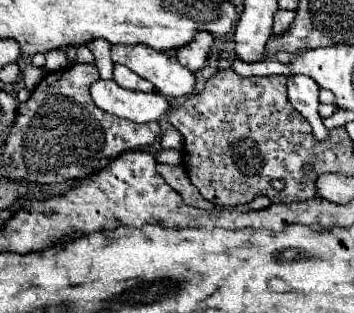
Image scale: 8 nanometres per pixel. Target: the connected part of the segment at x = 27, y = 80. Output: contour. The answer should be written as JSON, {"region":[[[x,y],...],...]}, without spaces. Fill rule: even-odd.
{"region":[[[29,64],[22,70],[21,78],[24,81],[26,88],[32,91],[48,72],[49,70],[46,67],[39,68]]]}

